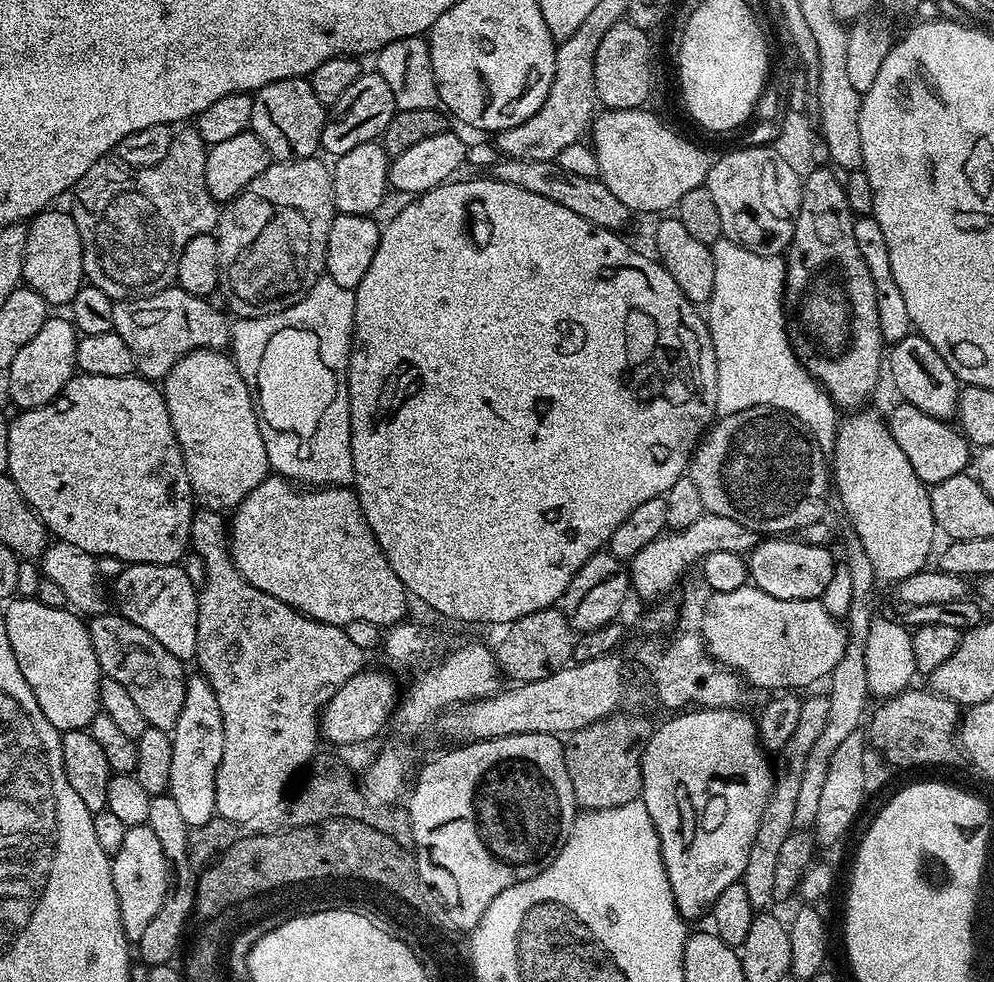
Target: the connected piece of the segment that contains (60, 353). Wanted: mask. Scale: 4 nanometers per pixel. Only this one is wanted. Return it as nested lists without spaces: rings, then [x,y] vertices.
[[[56,314],[49,315],[42,330],[18,350],[14,362],[6,370],[8,376],[8,396],[17,405],[17,409],[37,408],[48,404],[63,388],[72,381],[76,366],[76,342],[78,333],[71,319],[64,320]]]

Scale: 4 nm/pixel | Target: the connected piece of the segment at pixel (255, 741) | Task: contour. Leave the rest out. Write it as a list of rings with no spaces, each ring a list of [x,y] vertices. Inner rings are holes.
[[[200,508],[192,514],[192,538],[191,551],[200,555],[204,563],[204,585],[198,588],[200,601],[198,602],[198,642],[196,643],[196,655],[194,664],[197,664],[199,675],[205,676],[214,690],[214,698],[218,698],[218,710],[222,710],[222,730],[224,731],[224,757],[220,763],[220,769],[216,772],[216,815],[226,818],[230,822],[241,826],[248,826],[254,820],[268,814],[268,808],[272,808],[279,799],[281,784],[284,784],[285,776],[296,768],[297,764],[313,759],[317,755],[316,736],[321,735],[320,714],[330,702],[330,698],[346,683],[351,676],[358,674],[365,667],[364,652],[360,644],[351,636],[351,631],[345,630],[338,624],[323,624],[304,616],[301,612],[291,608],[286,602],[250,586],[246,578],[234,566],[232,561],[232,549],[230,547],[230,528],[225,517],[219,512],[211,512],[208,508]]]

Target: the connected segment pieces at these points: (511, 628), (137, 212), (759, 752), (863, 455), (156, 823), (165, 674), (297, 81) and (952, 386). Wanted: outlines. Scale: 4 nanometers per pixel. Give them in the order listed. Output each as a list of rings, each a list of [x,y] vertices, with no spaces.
[[[553,606],[542,610],[534,610],[534,614],[526,614],[522,618],[512,621],[511,624],[507,625],[505,632],[508,633],[501,638],[500,645],[495,645],[494,655],[499,671],[507,679],[508,676],[512,679],[509,681],[534,682],[554,674],[560,668],[567,668],[569,664],[573,663],[572,651],[576,645],[577,633],[573,632],[570,622],[559,607]]]
[[[188,126],[185,128],[188,128],[185,132],[177,131],[173,135],[170,150],[166,150],[166,158],[162,158],[162,162],[158,162],[149,168],[134,169],[128,167],[127,164],[121,164],[115,158],[101,158],[98,162],[94,162],[94,166],[90,166],[90,170],[86,170],[86,174],[82,174],[82,178],[76,183],[74,189],[76,205],[71,205],[70,211],[72,217],[76,219],[84,247],[84,275],[94,286],[98,286],[98,290],[106,290],[106,294],[113,302],[142,298],[150,294],[158,294],[161,288],[173,287],[176,284],[176,275],[178,274],[178,258],[182,258],[182,250],[186,250],[186,242],[190,242],[190,238],[209,235],[218,223],[218,201],[212,197],[206,186],[208,148],[203,138],[196,132],[195,127]]]
[[[736,708],[681,711],[653,731],[642,754],[642,799],[660,839],[660,853],[674,902],[688,922],[698,919],[703,912],[705,915],[718,894],[741,879],[771,794],[774,768],[769,753],[760,743],[755,719],[740,711]]]
[[[856,410],[839,421],[836,430],[836,445],[830,453],[830,476],[834,481],[835,495],[840,495],[840,504],[856,531],[855,539],[866,550],[870,566],[874,566],[877,581],[892,580],[899,582],[910,578],[910,574],[925,571],[932,543],[938,537],[934,514],[928,501],[929,485],[923,484],[914,474],[906,454],[898,447],[898,442],[890,434],[887,423],[876,412]]]
[[[167,794],[152,797],[150,802],[150,830],[154,830],[158,842],[162,842],[162,850],[166,854],[170,865],[170,879],[166,902],[162,902],[162,910],[154,914],[150,926],[142,933],[138,941],[140,956],[145,960],[145,965],[172,964],[175,961],[176,951],[180,948],[180,939],[184,936],[184,927],[188,924],[188,915],[193,915],[196,906],[196,877],[191,864],[188,862],[188,833],[190,831],[186,818],[182,818],[179,806],[174,798]]]
[[[109,610],[100,615],[93,615],[87,621],[90,642],[94,646],[94,654],[100,663],[104,676],[114,678],[126,686],[132,695],[138,710],[142,710],[142,718],[154,728],[171,730],[176,727],[179,715],[182,714],[183,703],[186,702],[186,682],[188,676],[184,672],[185,665],[162,642],[150,638],[142,626],[134,626],[125,616]]]
[[[295,76],[262,86],[252,96],[251,132],[266,146],[273,161],[304,160],[321,151],[320,135],[324,129],[326,105],[314,98],[307,79]]]
[[[909,334],[898,343],[891,345],[886,356],[886,372],[892,375],[896,388],[900,391],[899,399],[910,406],[918,406],[922,414],[930,414],[939,420],[951,421],[956,415],[956,403],[962,387],[954,370],[946,366],[946,358],[926,342],[919,334]]]

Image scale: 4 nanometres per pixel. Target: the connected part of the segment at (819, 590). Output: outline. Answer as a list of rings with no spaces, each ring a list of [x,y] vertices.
[[[764,538],[757,543],[756,549],[747,553],[748,574],[751,583],[757,588],[766,590],[766,594],[774,594],[774,598],[783,600],[819,600],[826,590],[826,585],[837,568],[837,561],[832,561],[829,549],[823,544],[808,544],[799,538]]]

